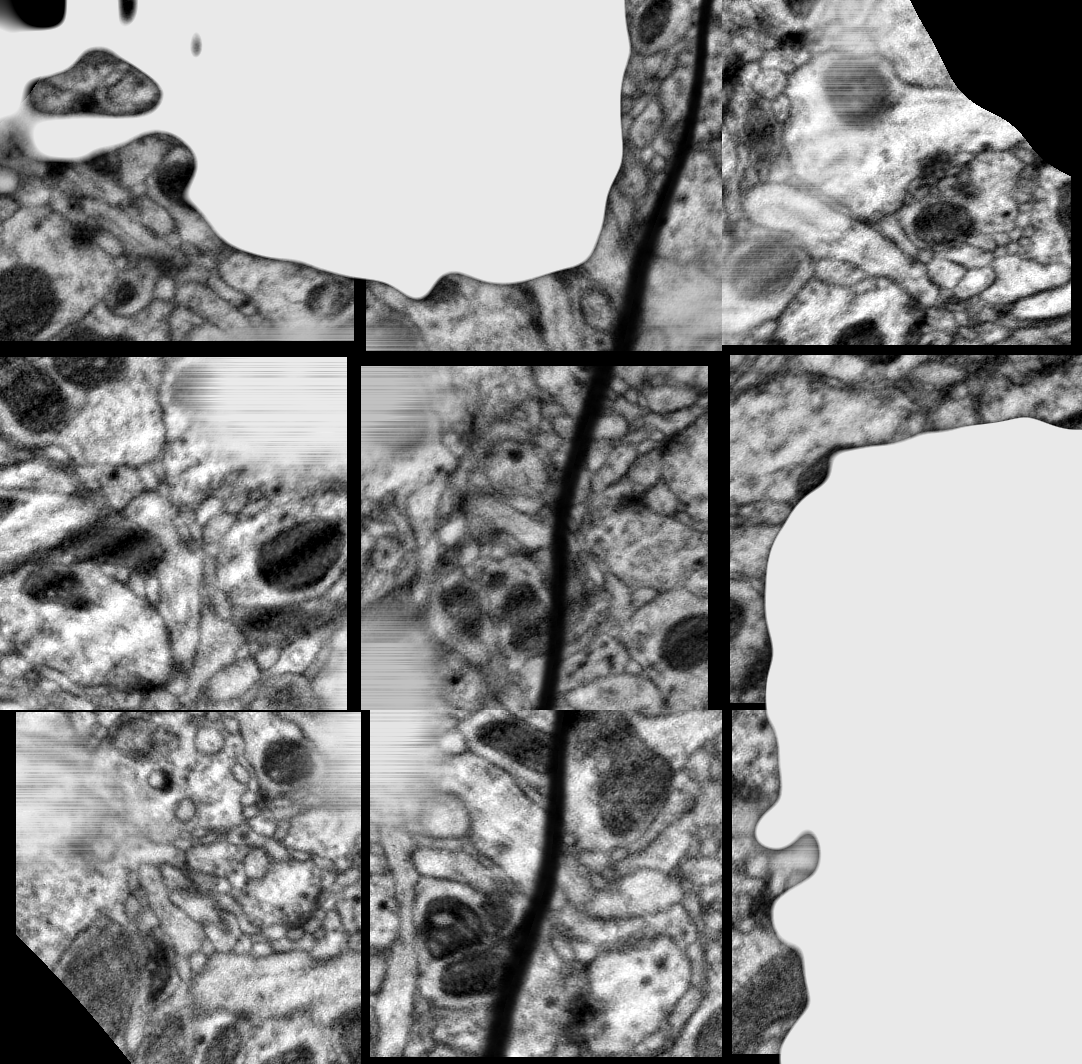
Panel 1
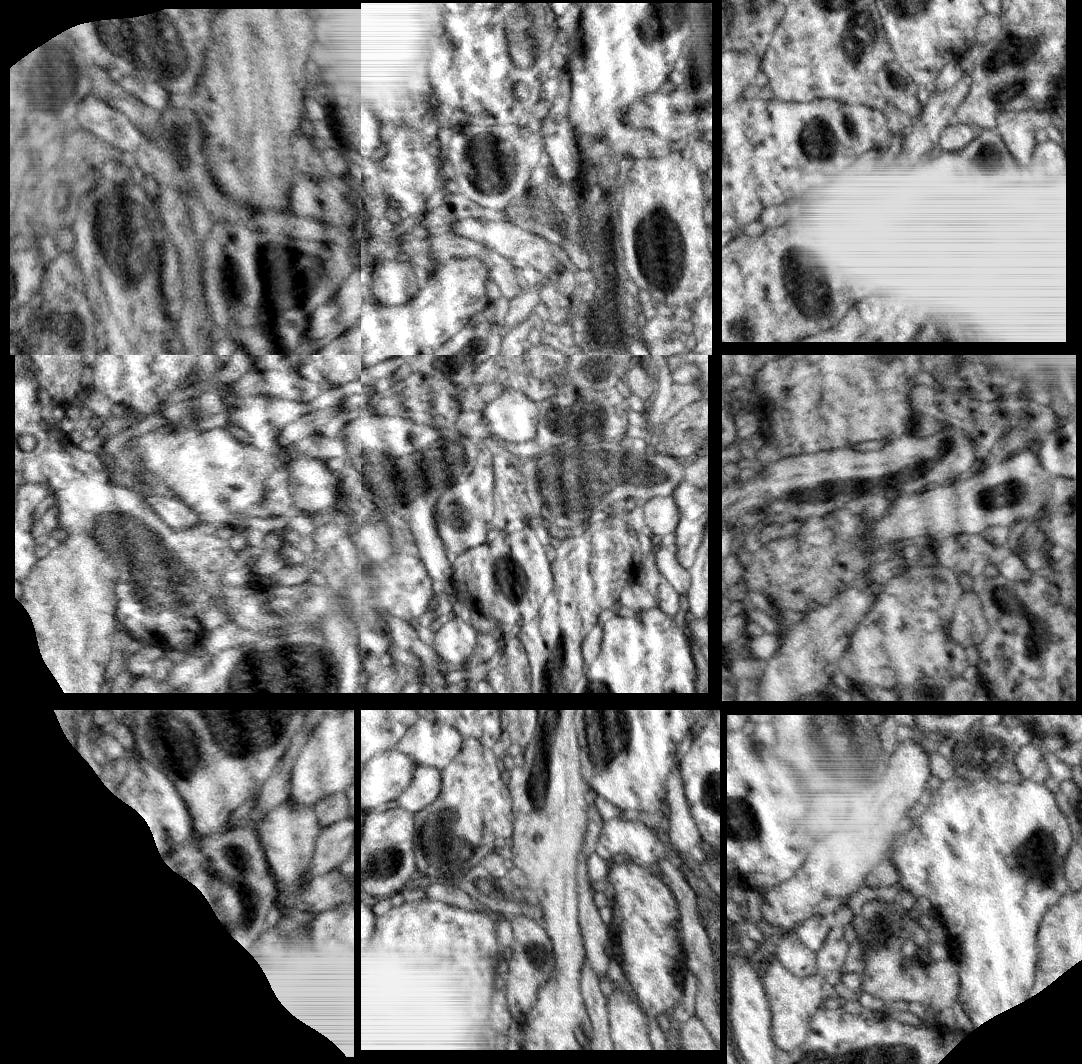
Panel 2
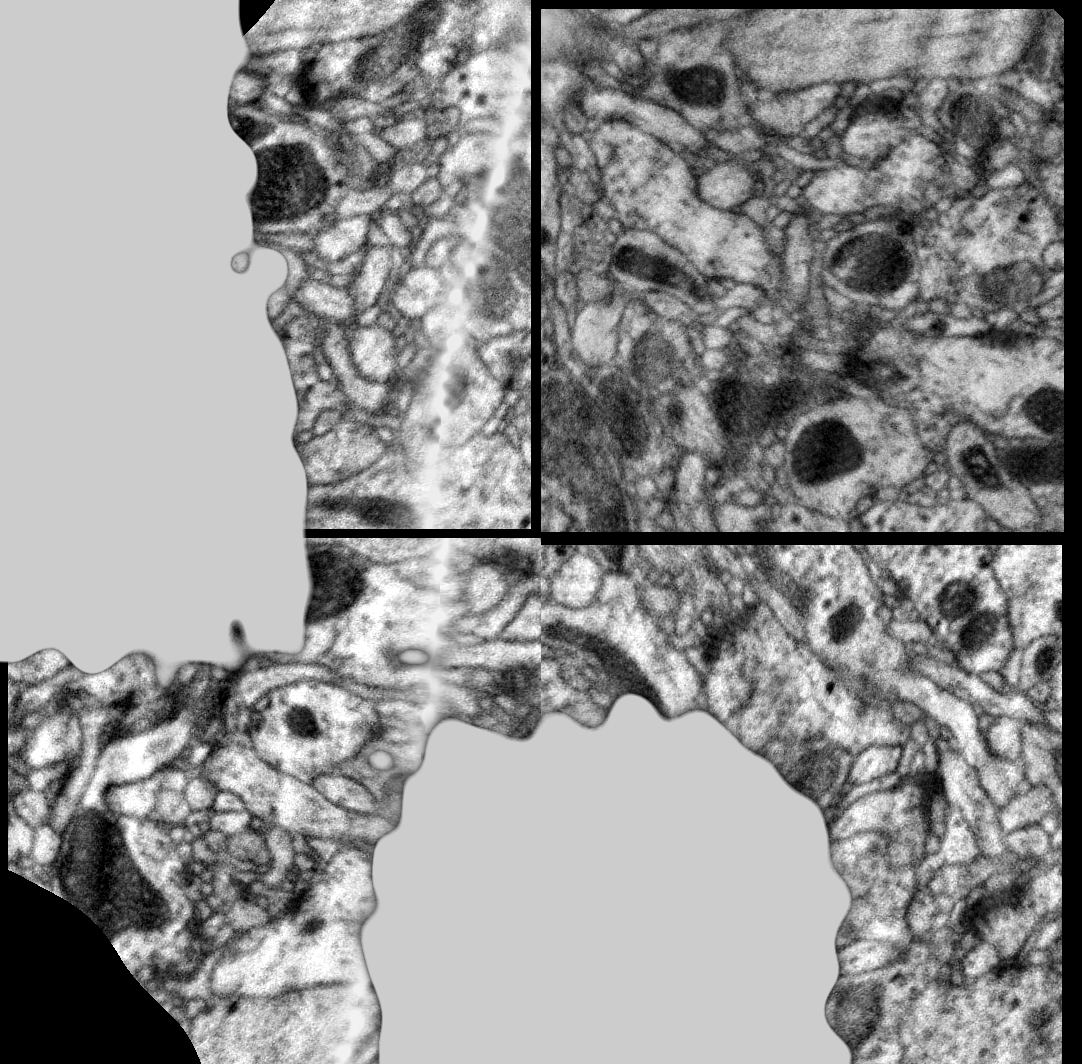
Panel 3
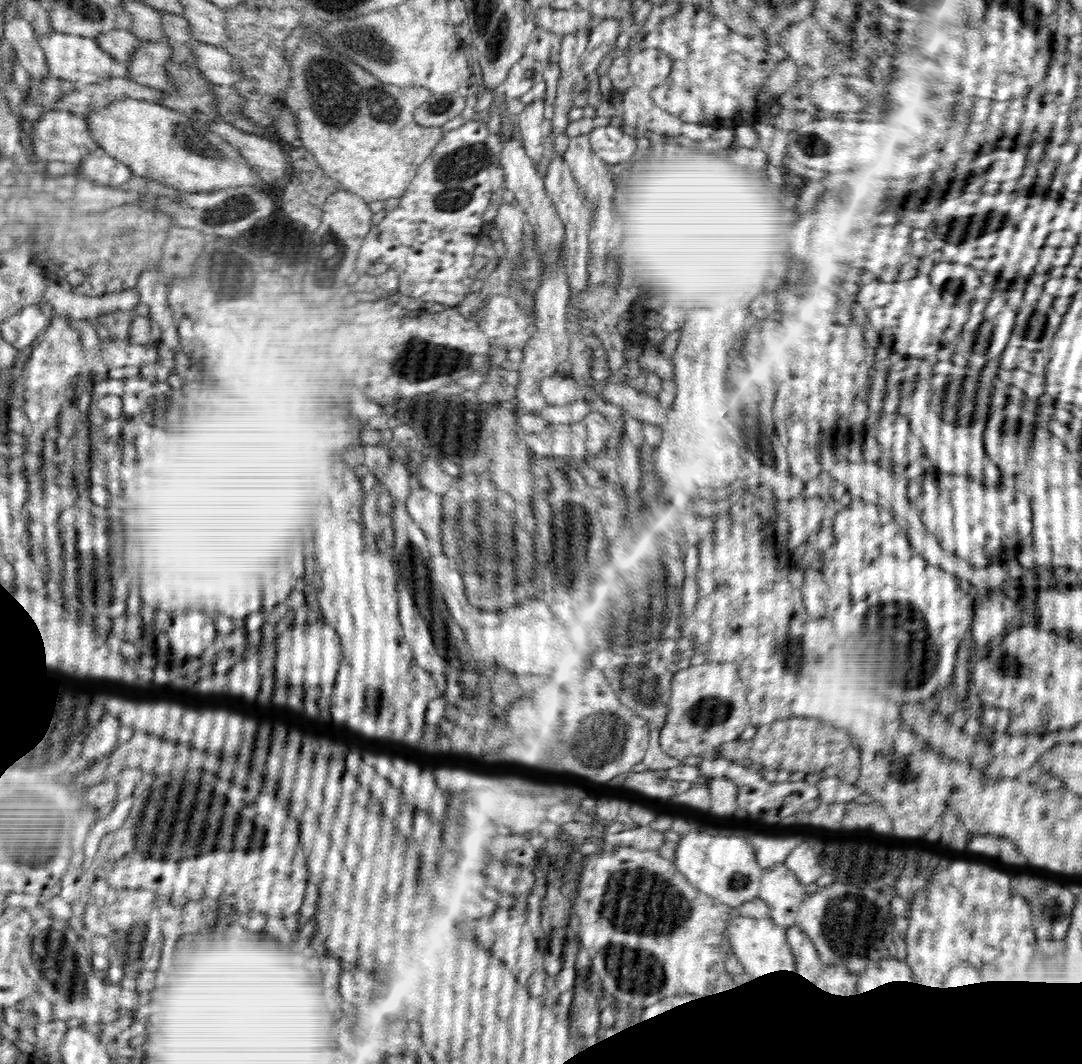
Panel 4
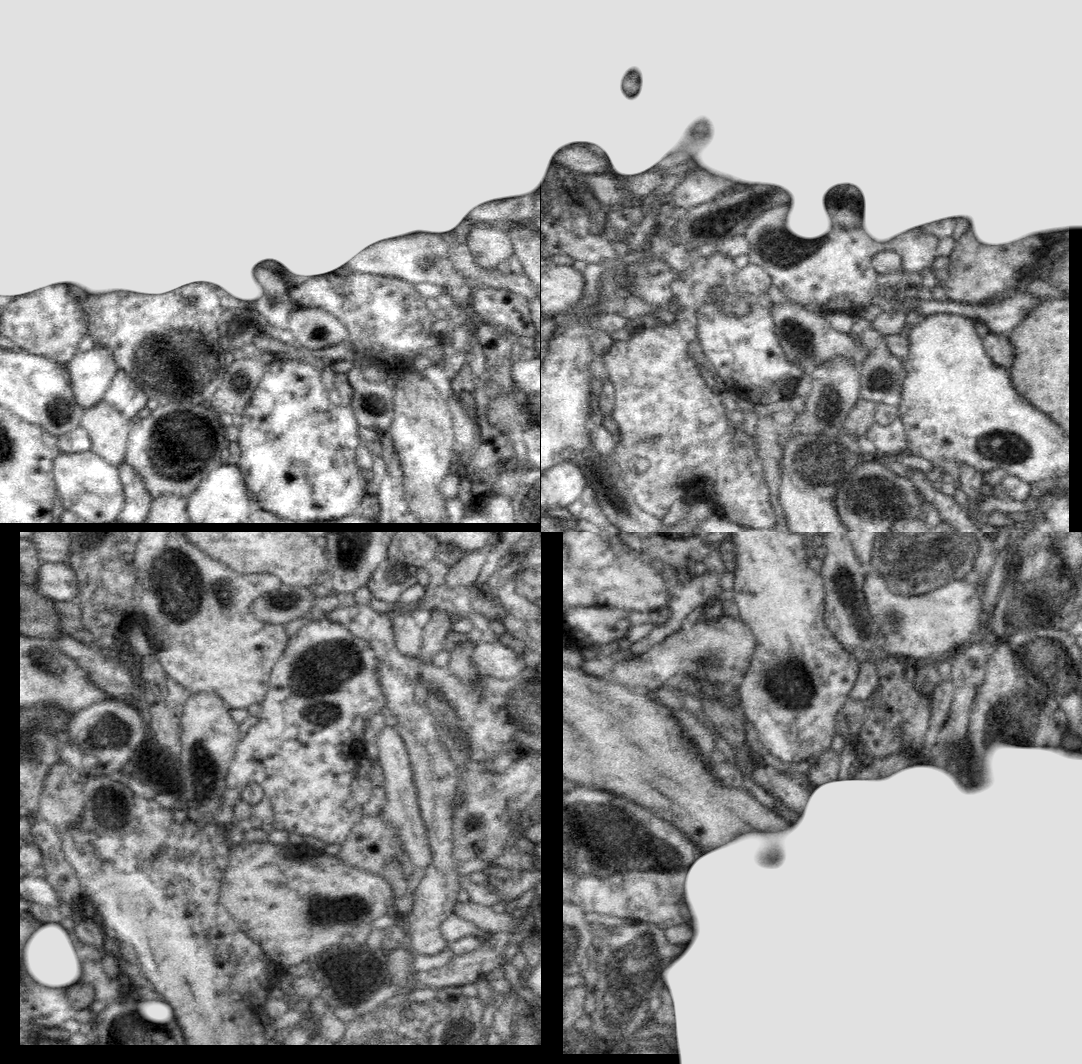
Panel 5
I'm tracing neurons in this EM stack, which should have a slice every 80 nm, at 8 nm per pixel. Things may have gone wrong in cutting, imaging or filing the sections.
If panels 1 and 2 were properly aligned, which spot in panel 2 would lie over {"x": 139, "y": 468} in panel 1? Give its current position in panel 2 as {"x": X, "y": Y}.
{"x": 760, "y": 75}

